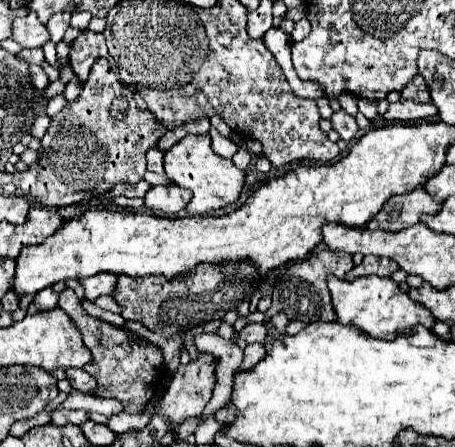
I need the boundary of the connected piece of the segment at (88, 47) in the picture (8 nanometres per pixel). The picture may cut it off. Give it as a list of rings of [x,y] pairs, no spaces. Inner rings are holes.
[[[89,29],[81,31],[79,37],[75,39],[75,43],[71,43],[71,55],[69,55],[71,69],[75,71],[75,75],[81,83],[87,81],[89,69],[97,57],[106,57],[112,69],[119,69],[107,51],[103,33],[95,33]]]

